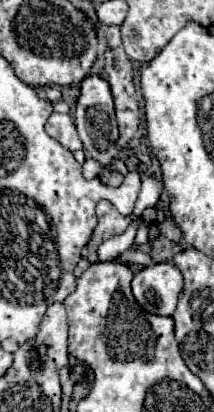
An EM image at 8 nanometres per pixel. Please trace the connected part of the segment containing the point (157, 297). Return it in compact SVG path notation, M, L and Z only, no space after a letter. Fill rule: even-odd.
M155 263L141 269L133 281L137 303L155 315L173 315L177 297L183 289L183 275L173 263Z

